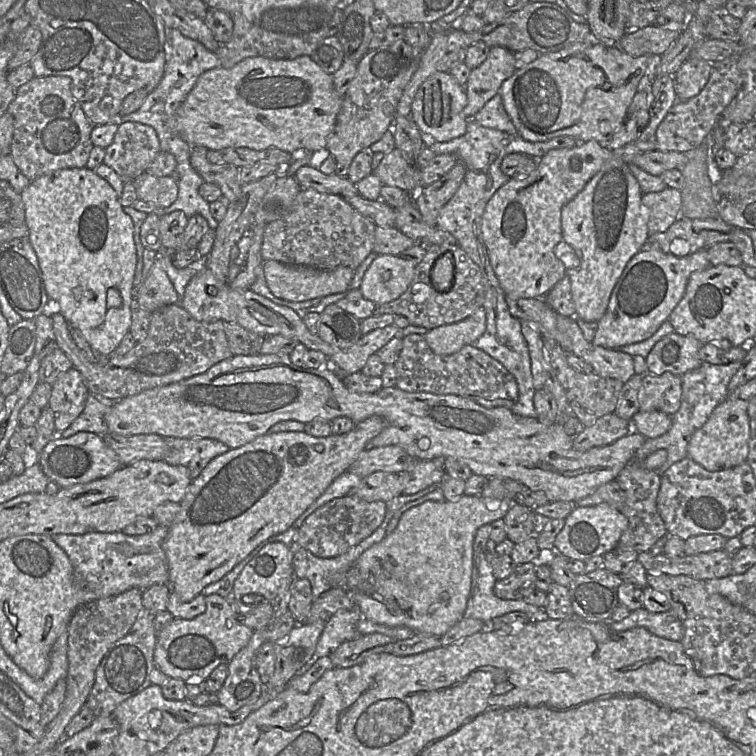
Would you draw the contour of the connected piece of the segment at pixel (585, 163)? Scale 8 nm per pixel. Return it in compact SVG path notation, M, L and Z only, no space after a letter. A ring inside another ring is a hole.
M595 140L579 142L575 147L554 149L537 159L537 167L528 177L512 177L501 186L488 202L481 217L481 233L488 251L491 266L499 280L506 298L545 298L552 288L566 275L566 266L560 258L558 245L563 241L561 215L562 208L574 199L587 183L613 157L620 157L628 165L636 165L652 175L660 176L672 169L681 170L687 162L684 152L639 151L634 144L610 150Z

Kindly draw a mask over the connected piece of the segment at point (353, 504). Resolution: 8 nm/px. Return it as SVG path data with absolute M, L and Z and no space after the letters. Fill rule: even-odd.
M355 495L333 499L304 521L297 534L297 544L320 558L334 558L347 552L370 536L384 521L386 502L367 502Z

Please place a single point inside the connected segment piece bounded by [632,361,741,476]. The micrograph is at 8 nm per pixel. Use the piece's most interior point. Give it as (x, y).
(703, 389)

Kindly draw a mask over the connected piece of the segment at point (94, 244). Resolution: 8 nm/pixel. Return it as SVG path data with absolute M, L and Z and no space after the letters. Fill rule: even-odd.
M86 167L61 169L41 176L31 181L20 195L24 204L26 224L29 229L28 239L36 253L48 297L59 304L59 313L68 322L71 329L78 330L93 349L105 356L114 354L115 349L129 332L131 326L130 304L133 299L131 292L137 265L137 252L133 238L134 225L131 217L123 211L123 206L119 202L119 197L113 187L93 170Z

